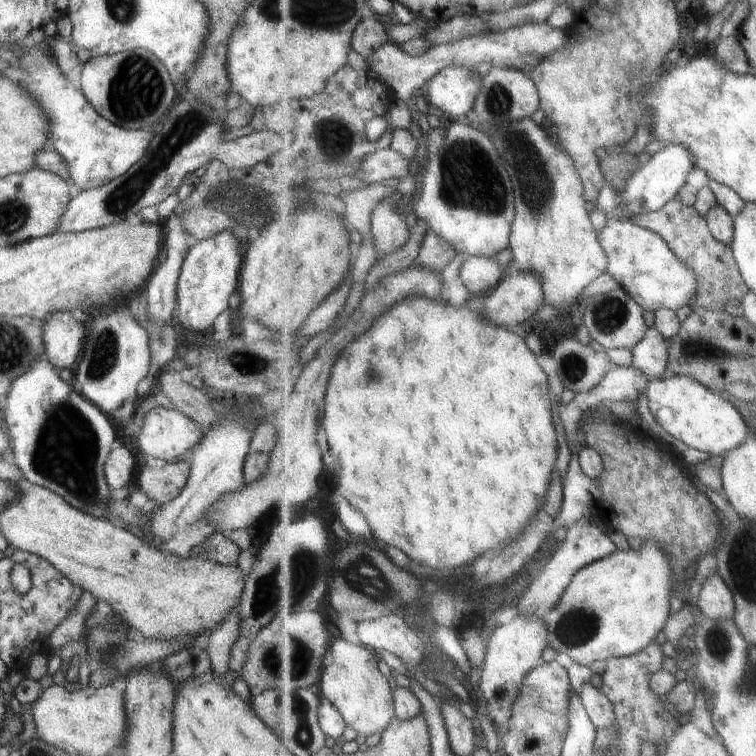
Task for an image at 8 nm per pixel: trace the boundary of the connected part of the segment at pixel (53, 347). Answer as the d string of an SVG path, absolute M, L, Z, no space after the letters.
M57 311L42 321L41 338L45 356L58 371L66 366L73 369L81 354L88 330L83 322L77 320L76 315Z

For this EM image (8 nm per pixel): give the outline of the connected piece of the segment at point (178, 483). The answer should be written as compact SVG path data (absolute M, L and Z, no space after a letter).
M185 458L162 465L146 465L138 474L139 488L158 506L178 497L189 480L189 462Z

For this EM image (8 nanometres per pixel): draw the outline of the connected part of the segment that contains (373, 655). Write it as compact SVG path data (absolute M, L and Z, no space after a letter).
M338 635L332 636L331 647L325 655L323 676L318 688L322 689L322 696L326 696L334 702L334 705L345 717L347 725L358 732L360 739L375 732L379 732L381 735L384 734L397 716L395 692L392 692L392 686L388 682L389 678L382 674L380 664L378 664L379 660L380 656L374 650L370 650L365 645L352 644L352 642L344 640Z

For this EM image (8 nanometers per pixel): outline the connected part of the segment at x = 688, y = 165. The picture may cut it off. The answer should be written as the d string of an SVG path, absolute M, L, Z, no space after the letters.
M678 144L662 148L628 180L627 189L619 194L617 200L619 208L624 212L622 216L632 219L646 212L662 210L669 203L674 202L678 194L680 195L680 190L688 180L688 176L694 172L694 168L696 168L694 156L689 149Z

